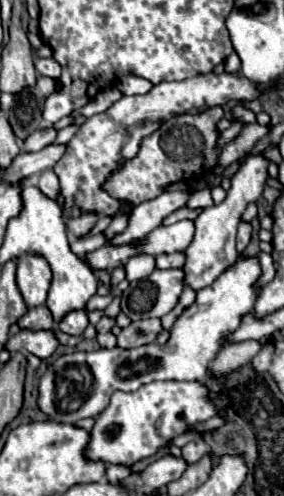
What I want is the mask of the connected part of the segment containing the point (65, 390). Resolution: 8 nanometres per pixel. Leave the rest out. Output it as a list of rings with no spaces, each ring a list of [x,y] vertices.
[[[257,257],[237,259],[237,263],[233,267],[229,267],[225,273],[221,273],[221,277],[217,277],[217,281],[213,281],[213,285],[197,291],[195,303],[177,319],[177,323],[171,329],[171,339],[165,345],[153,343],[153,345],[145,345],[141,349],[113,347],[113,349],[99,349],[99,351],[91,351],[91,353],[75,351],[71,355],[59,357],[55,363],[49,365],[49,369],[45,371],[45,375],[39,381],[39,409],[43,413],[47,413],[51,419],[59,419],[61,423],[77,423],[83,417],[99,415],[109,405],[109,399],[115,391],[131,393],[131,391],[137,391],[145,383],[161,381],[161,379],[175,379],[175,381],[203,379],[211,361],[215,359],[217,351],[225,343],[227,335],[233,329],[237,329],[241,315],[245,315],[253,309],[255,299],[257,299],[257,295],[253,291],[253,283],[257,281],[259,273],[261,273],[261,269],[259,269]]]

